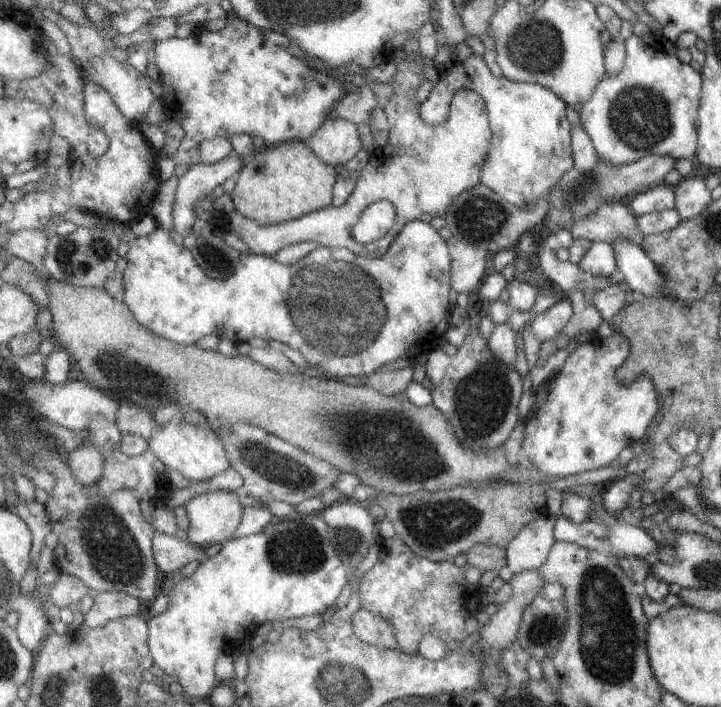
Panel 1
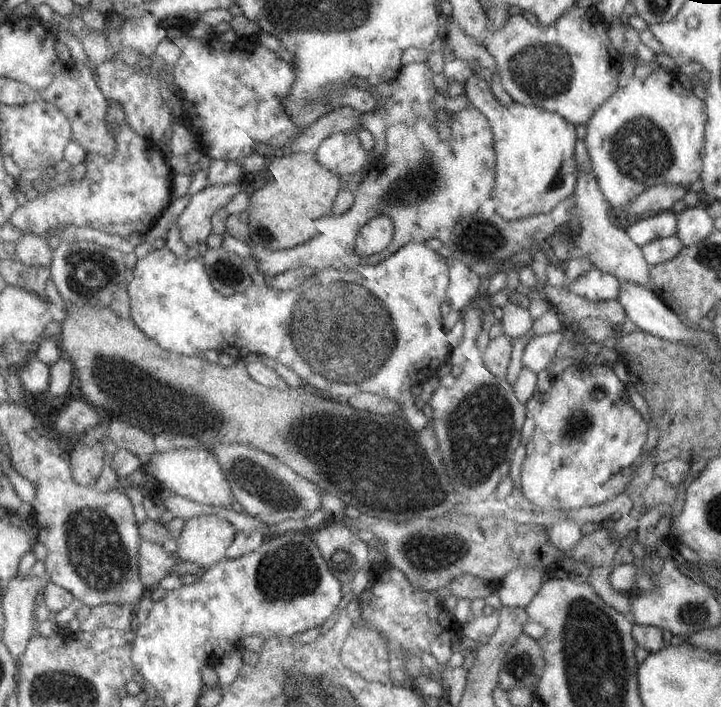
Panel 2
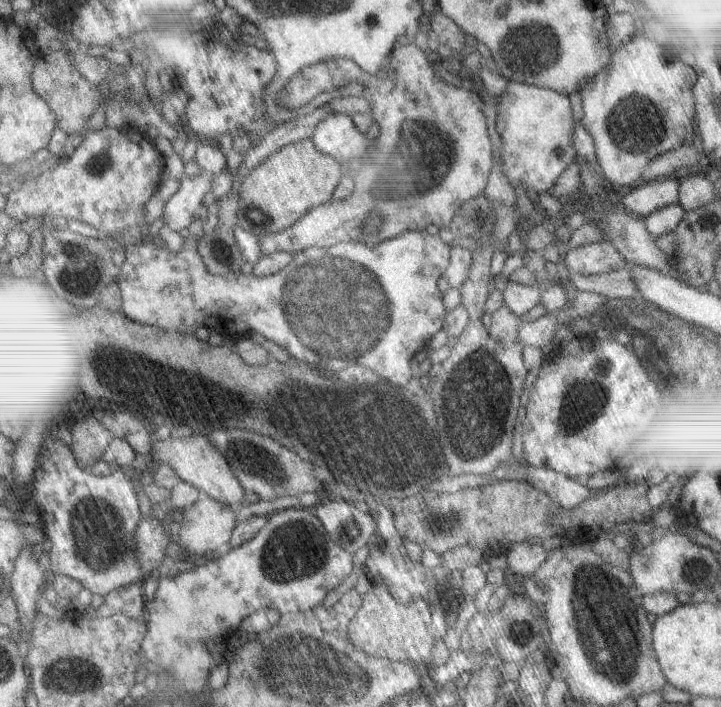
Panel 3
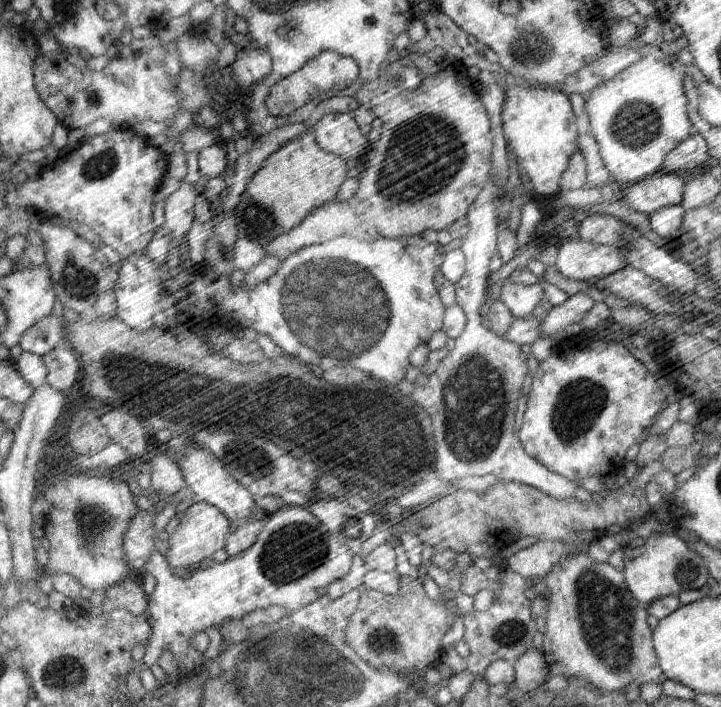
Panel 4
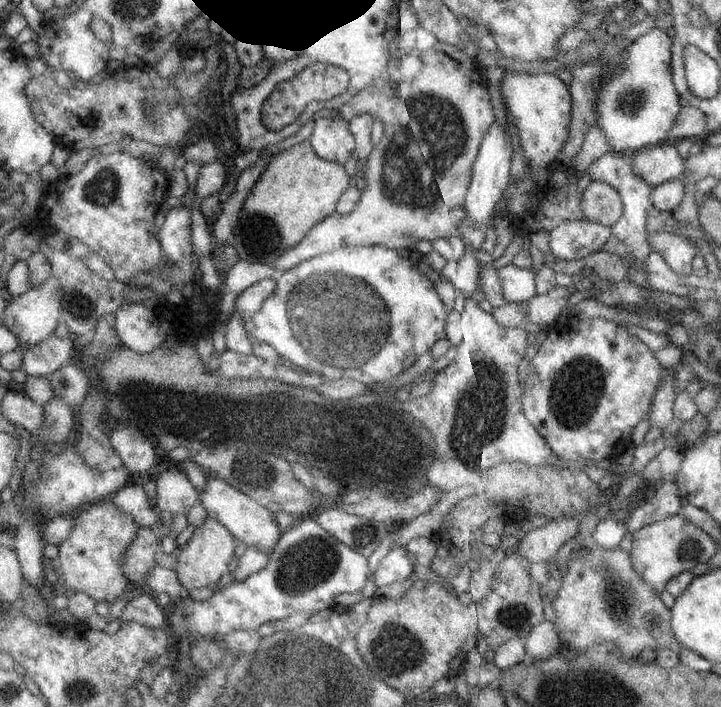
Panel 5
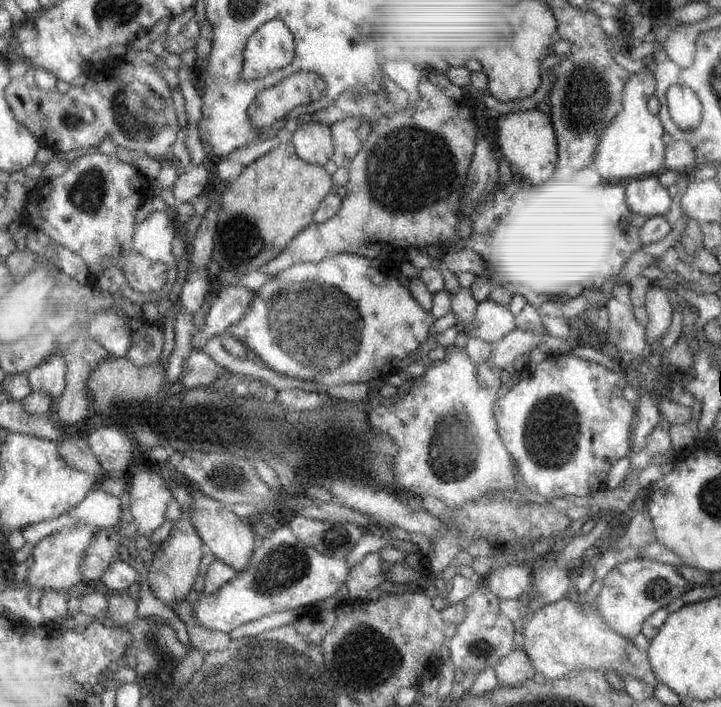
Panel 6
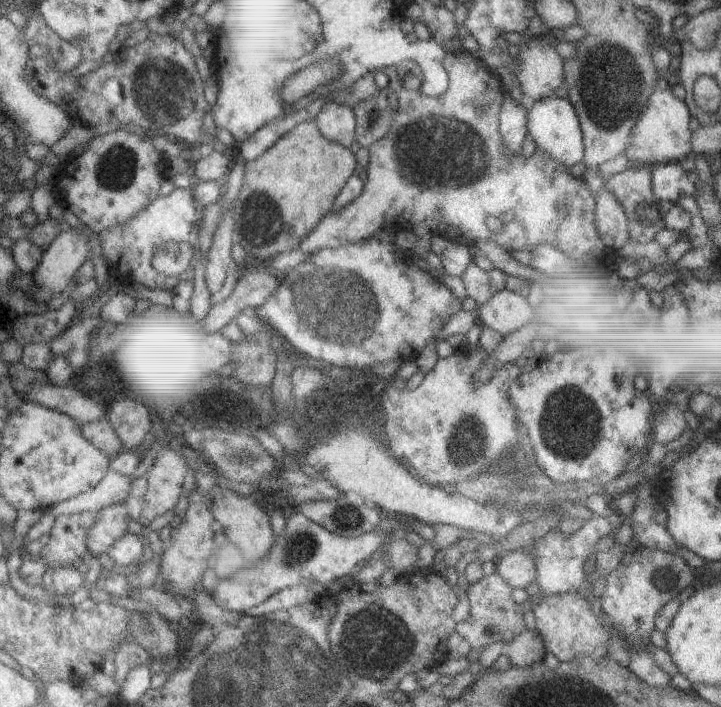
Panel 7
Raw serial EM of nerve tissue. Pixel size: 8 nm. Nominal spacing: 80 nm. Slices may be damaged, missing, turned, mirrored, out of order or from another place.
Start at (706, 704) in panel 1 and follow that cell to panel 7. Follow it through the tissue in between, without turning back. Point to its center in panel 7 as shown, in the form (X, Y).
(715, 639)

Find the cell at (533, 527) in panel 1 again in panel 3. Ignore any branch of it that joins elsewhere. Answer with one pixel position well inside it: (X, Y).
(524, 558)

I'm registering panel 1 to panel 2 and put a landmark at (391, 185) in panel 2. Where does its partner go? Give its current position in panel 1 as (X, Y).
(389, 170)

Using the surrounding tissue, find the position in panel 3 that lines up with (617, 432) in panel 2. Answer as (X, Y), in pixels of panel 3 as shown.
(627, 404)

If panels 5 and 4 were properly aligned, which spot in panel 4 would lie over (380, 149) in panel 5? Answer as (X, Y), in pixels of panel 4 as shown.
(383, 139)

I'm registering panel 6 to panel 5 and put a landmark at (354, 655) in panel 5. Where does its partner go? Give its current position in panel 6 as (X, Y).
(325, 662)

